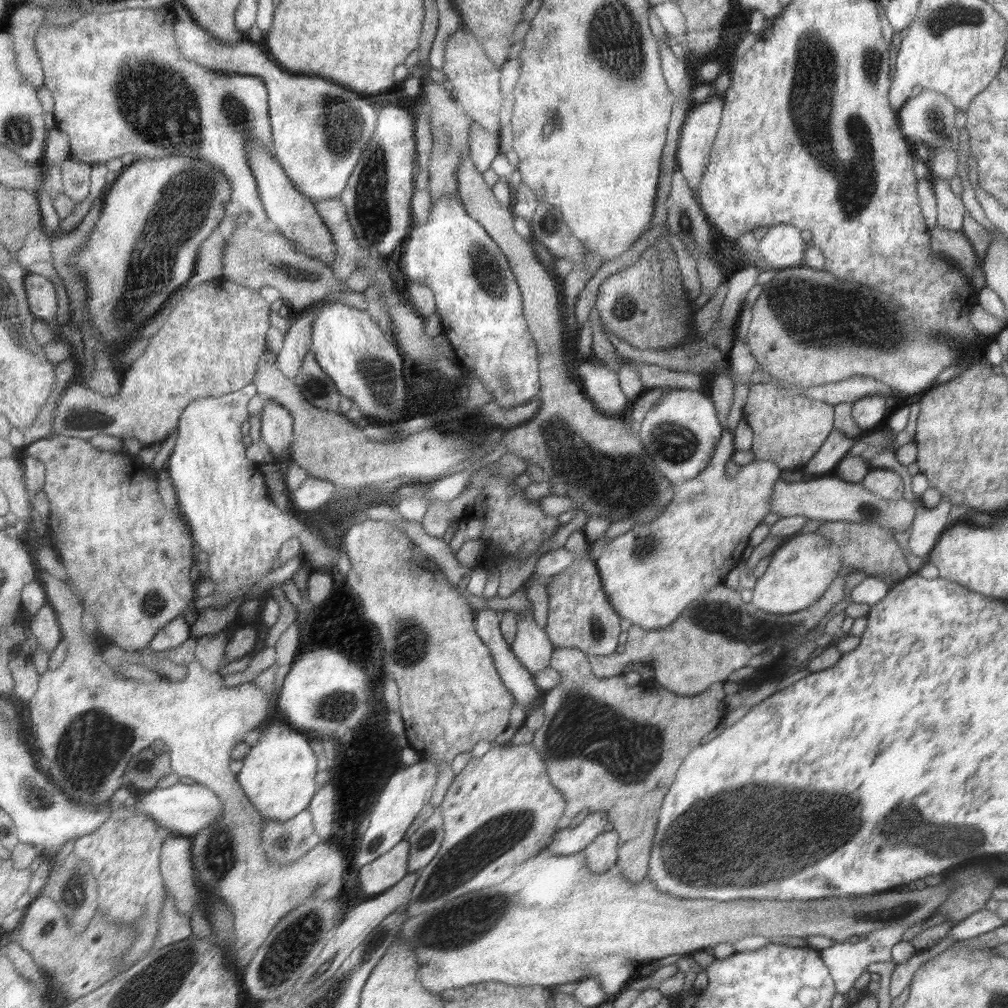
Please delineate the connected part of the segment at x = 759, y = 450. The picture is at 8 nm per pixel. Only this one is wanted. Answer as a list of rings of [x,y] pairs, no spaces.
[[[751,385],[743,410],[753,429],[753,456],[768,460],[781,470],[799,472],[824,445],[835,429],[835,405],[788,393],[774,385]]]

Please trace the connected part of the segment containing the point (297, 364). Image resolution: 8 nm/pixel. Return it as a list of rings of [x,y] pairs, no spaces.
[[[318,309],[316,311],[308,311],[303,318],[298,319],[288,331],[286,335],[284,347],[279,354],[280,368],[288,378],[295,379],[302,371],[302,365],[306,363],[306,355],[314,346],[314,322],[318,318]]]

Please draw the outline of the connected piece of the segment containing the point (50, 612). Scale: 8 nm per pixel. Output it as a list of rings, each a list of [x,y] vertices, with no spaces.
[[[44,606],[30,624],[31,631],[37,637],[38,644],[44,646],[46,652],[56,652],[60,642],[64,640],[64,629],[55,607]]]

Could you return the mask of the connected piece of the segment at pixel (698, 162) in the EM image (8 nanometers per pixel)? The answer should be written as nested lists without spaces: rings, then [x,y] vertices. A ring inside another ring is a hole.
[[[712,95],[707,101],[692,106],[691,111],[686,117],[686,122],[684,122],[684,126],[682,126],[676,154],[677,164],[688,186],[692,189],[692,196],[696,196],[696,198],[698,198],[698,190],[700,190],[702,173],[704,173],[704,169],[706,169],[710,162],[710,151],[712,151],[712,145],[716,140],[716,135],[721,125],[723,106],[723,97]]]

